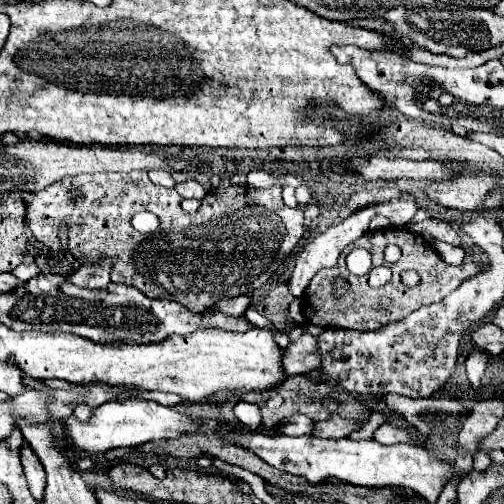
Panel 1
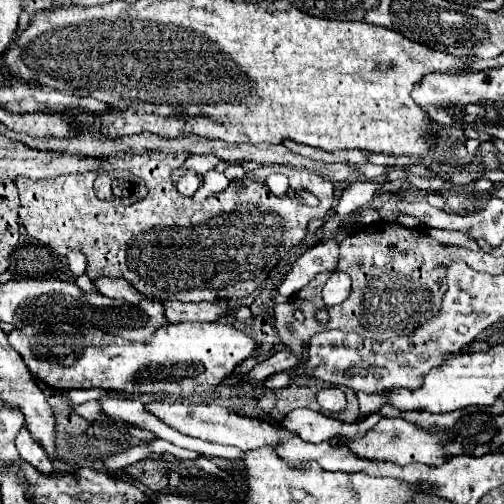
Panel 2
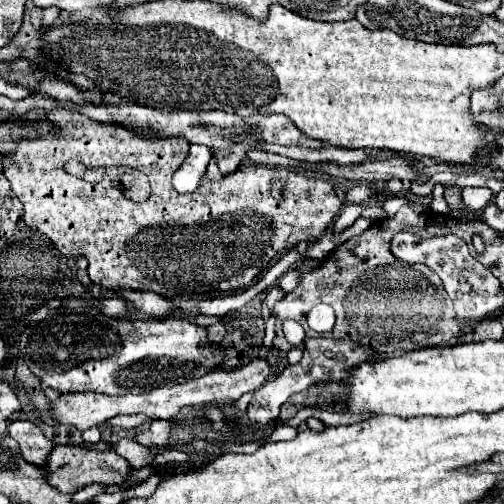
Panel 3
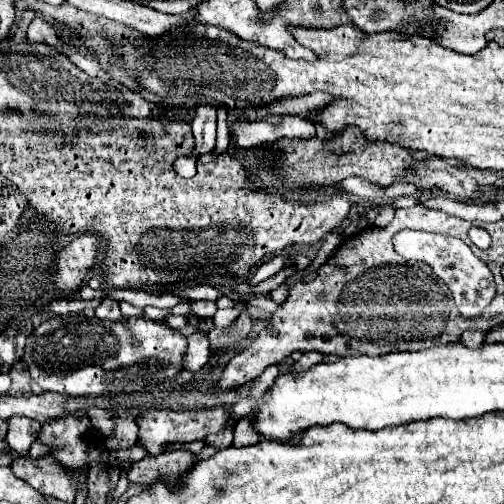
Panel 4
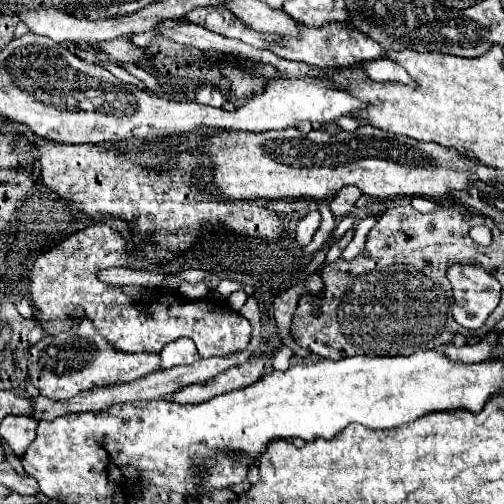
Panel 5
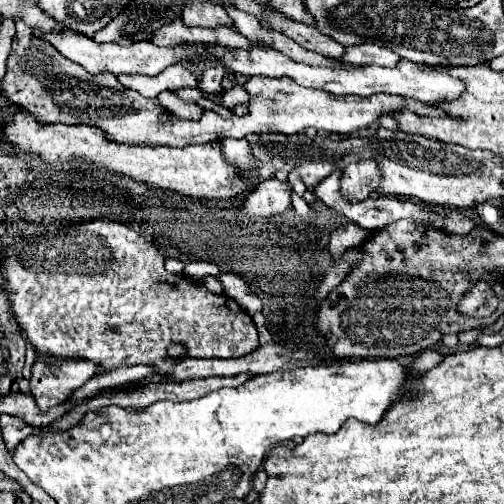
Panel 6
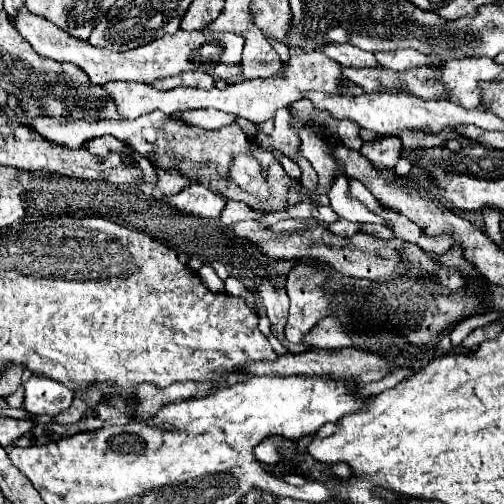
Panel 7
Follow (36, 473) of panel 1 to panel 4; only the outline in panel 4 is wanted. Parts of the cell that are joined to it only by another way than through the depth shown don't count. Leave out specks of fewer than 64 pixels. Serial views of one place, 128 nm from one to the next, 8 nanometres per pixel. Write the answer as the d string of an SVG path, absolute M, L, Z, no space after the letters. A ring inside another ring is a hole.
M12 416L8 420L6 442L20 456L28 456L28 450L30 450L32 442L38 440L38 432L40 432L40 424L36 424L34 420L30 420L26 416Z

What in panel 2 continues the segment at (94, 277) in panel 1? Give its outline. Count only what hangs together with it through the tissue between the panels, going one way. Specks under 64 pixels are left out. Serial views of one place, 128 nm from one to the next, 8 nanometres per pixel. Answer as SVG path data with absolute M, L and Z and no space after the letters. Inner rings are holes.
M98 278L92 280L92 284L96 286L96 290L108 298L116 298L116 300L126 300L130 304L138 304L144 296L132 286L128 284L124 278Z

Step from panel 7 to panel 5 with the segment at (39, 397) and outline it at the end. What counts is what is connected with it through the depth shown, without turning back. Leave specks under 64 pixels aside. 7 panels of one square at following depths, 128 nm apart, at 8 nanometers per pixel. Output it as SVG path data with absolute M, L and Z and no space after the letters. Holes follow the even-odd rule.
M82 320L76 332L66 332L66 336L44 336L28 350L30 380L42 396L52 400L68 400L80 394L82 390L90 390L94 386L126 384L142 376L148 376L156 370L160 370L160 354L128 354L116 350L104 336L100 336L94 330L94 324L90 320Z

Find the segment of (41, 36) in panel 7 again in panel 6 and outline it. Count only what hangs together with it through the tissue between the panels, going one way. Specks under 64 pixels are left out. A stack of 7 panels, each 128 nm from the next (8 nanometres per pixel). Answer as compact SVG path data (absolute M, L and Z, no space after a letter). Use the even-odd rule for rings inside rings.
M34 28L34 34L36 36L44 36L44 40L52 42L54 48L58 48L58 52L62 56L68 56L68 60L80 64L82 68L86 68L88 72L96 74L96 72L102 72L102 70L108 70L116 76L120 74L144 74L144 76L156 76L160 74L164 68L168 68L170 64L176 64L176 62L184 62L184 60L200 60L202 56L210 56L210 52L204 52L204 48L180 48L180 46L170 46L170 48L158 48L150 42L136 42L132 46L118 46L118 44L100 44L100 42L94 42L92 38L84 36L84 34L76 34L72 30L68 32L36 32Z

